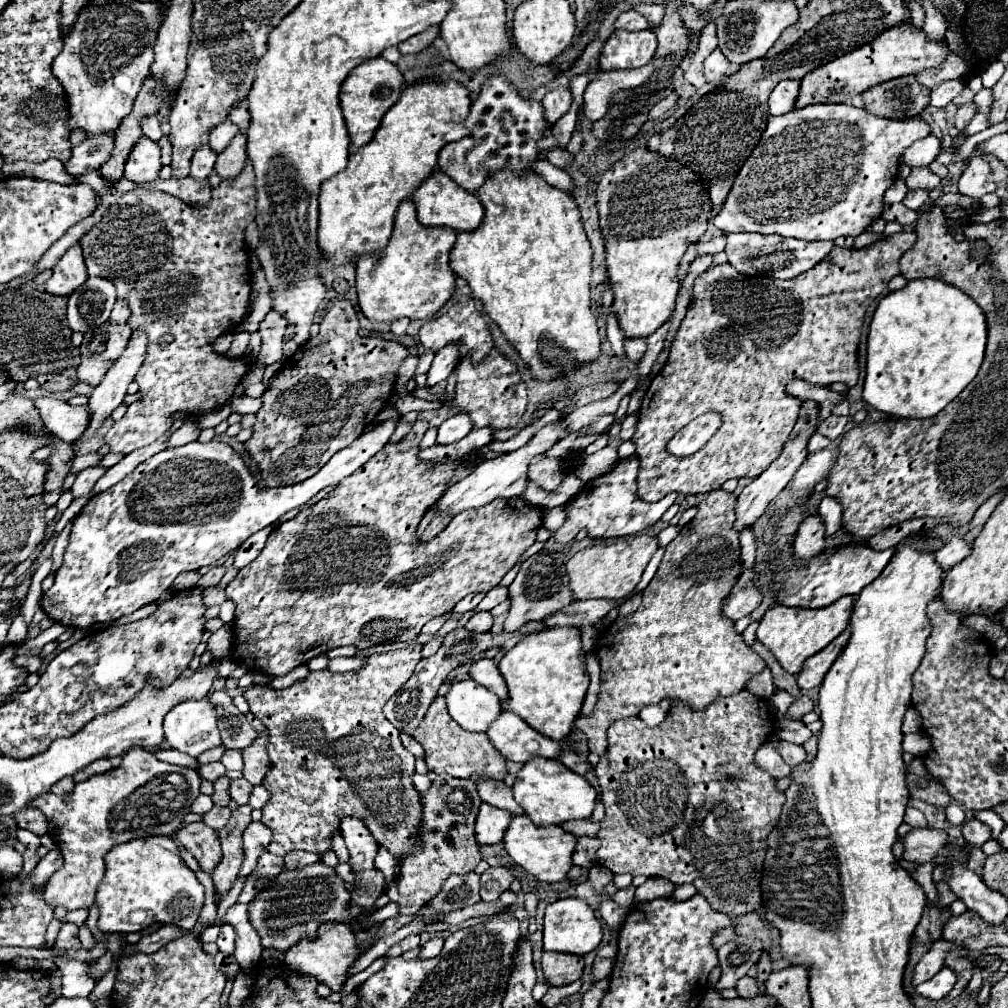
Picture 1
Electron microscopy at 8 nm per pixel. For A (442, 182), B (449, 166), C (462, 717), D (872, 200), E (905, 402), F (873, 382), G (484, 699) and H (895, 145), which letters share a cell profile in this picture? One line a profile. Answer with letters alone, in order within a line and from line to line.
A
B
C G
D H
E F

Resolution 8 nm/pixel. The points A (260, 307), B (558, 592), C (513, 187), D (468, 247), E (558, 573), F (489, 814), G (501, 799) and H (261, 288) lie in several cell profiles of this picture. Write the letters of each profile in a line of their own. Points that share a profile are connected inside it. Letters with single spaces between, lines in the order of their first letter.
A H
B E
C D
F
G

